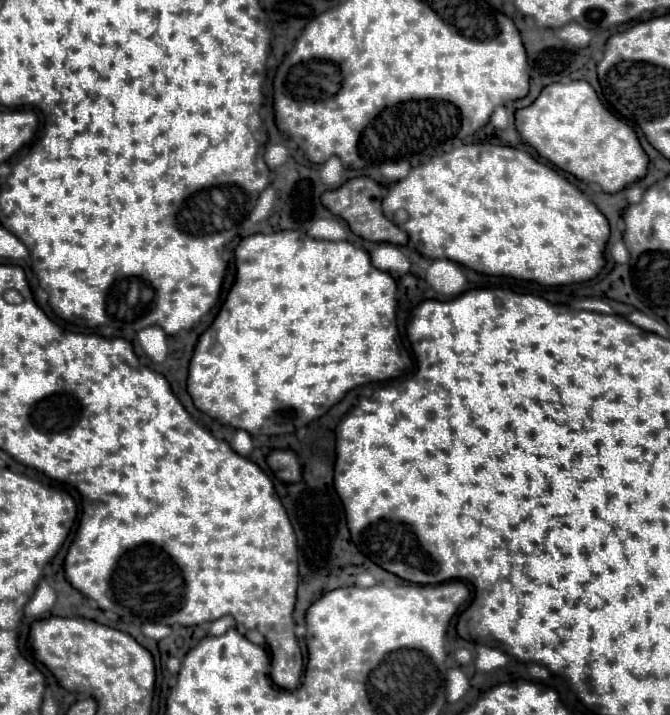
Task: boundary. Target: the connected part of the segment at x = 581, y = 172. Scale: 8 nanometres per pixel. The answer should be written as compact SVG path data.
M577 80L577 82L569 82L569 84L559 84L559 82L549 84L547 88L543 88L541 96L529 108L515 112L515 126L517 126L517 132L521 134L521 138L527 144L531 144L543 158L547 158L557 168L573 174L575 178L579 178L583 182L599 184L603 188L603 192L607 192L607 194L615 194L615 192L623 190L625 186L629 186L637 180L643 180L647 174L649 156L641 148L635 130L603 106L595 88L585 80Z

